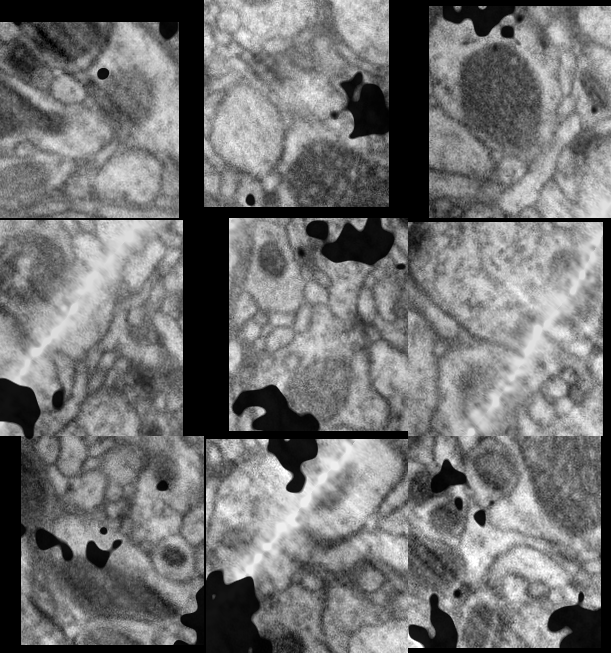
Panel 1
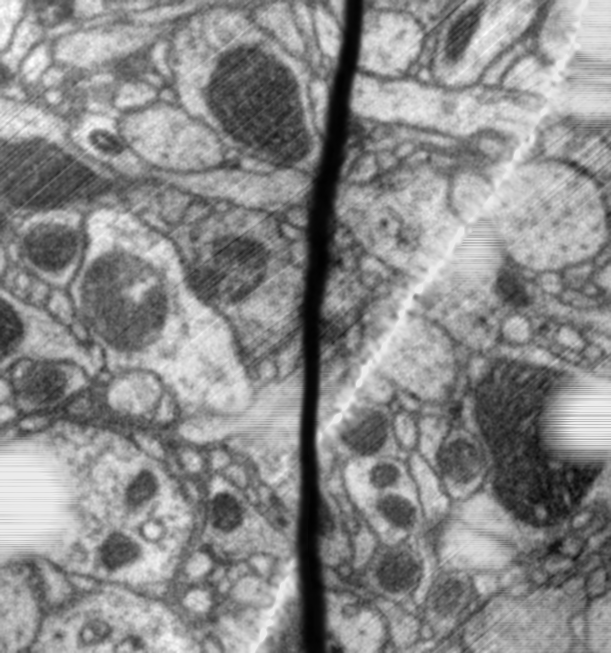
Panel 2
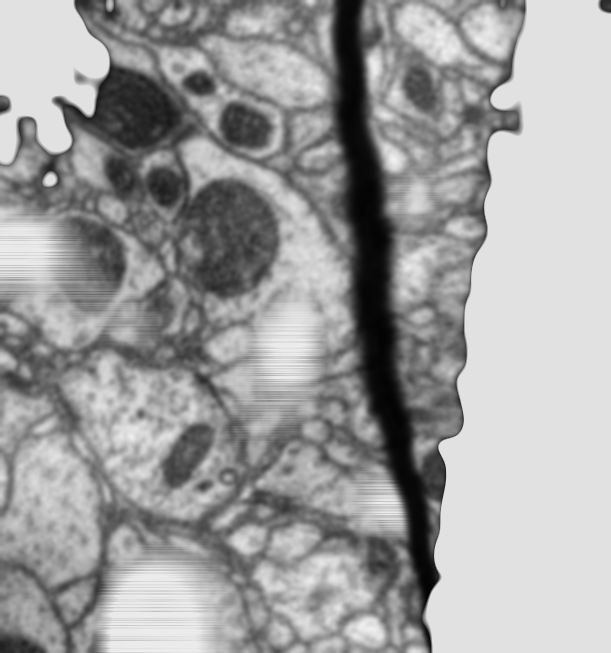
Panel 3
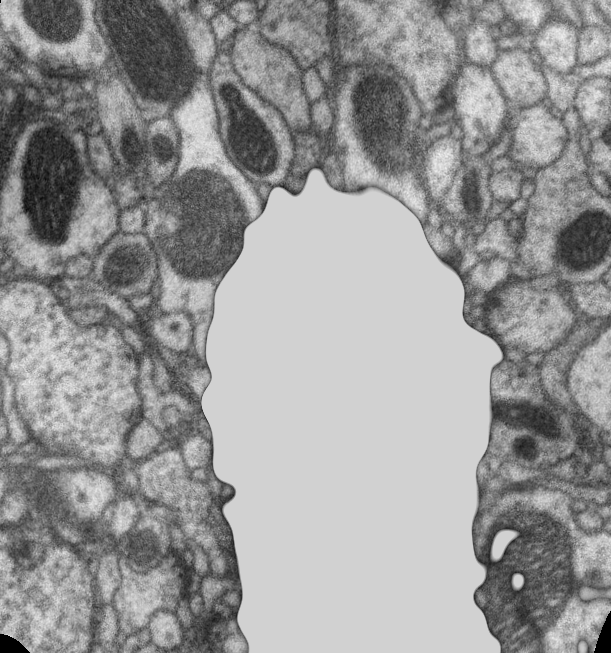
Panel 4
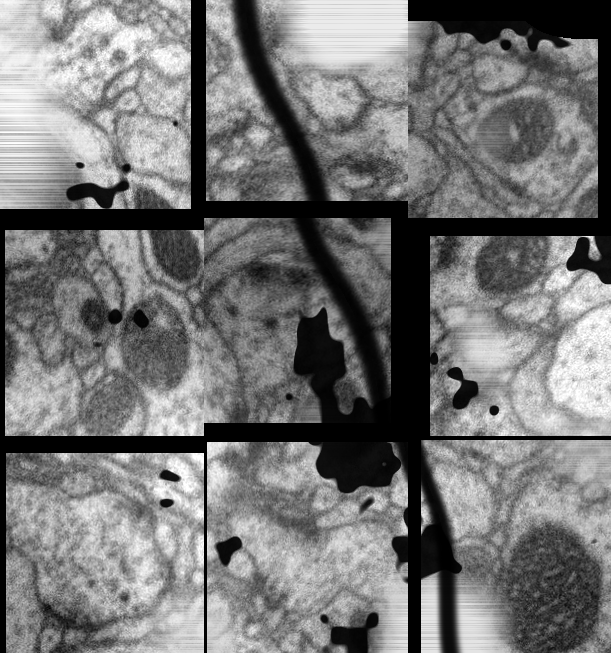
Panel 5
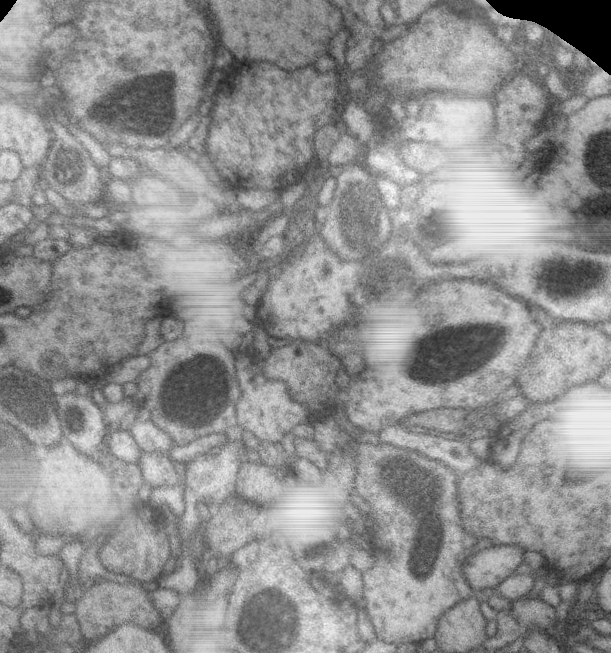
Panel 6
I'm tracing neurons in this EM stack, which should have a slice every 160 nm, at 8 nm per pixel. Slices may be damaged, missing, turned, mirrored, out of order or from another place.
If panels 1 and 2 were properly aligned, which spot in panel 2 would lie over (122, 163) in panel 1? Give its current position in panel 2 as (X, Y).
(123, 370)

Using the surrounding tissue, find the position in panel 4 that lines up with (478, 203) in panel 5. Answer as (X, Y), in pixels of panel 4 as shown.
(584, 194)

